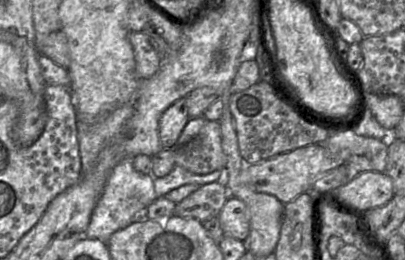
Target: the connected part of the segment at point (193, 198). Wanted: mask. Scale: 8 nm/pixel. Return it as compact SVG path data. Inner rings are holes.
M223 181L204 184L176 204L174 215L203 223L219 215L229 196Z

